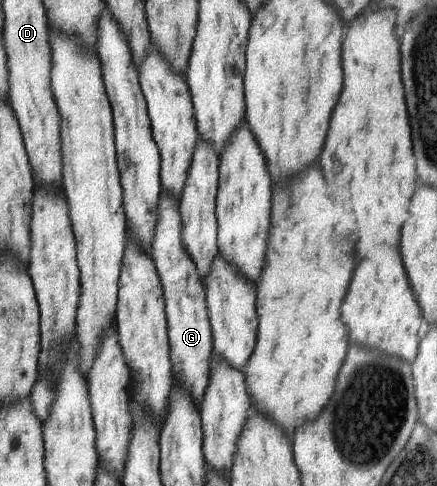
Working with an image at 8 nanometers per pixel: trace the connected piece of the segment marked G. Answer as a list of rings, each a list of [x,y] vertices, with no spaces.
[[[162,190],[159,205],[157,205],[157,227],[155,227],[155,241],[153,241],[152,257],[157,265],[163,283],[166,311],[168,319],[168,333],[172,348],[173,372],[185,389],[191,391],[193,403],[201,408],[205,399],[205,391],[211,379],[211,359],[213,359],[214,338],[212,324],[206,298],[206,284],[199,275],[195,259],[183,247],[183,219],[181,218],[181,203],[179,197],[169,195]]]

